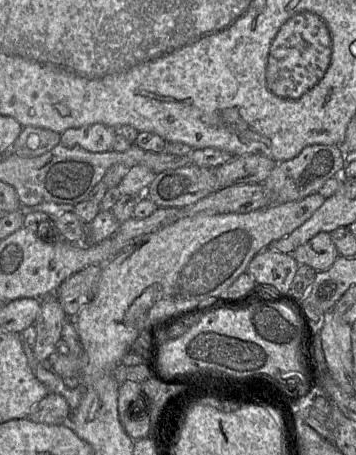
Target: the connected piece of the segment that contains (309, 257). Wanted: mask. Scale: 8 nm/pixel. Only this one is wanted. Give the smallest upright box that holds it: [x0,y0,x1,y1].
[290,232,339,272]

